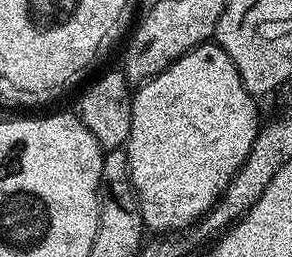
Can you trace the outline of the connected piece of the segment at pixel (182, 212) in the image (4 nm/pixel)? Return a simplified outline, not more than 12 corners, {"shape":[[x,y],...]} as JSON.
{"shape":[[214,43],[134,90],[144,226],[188,229],[259,134]]}

